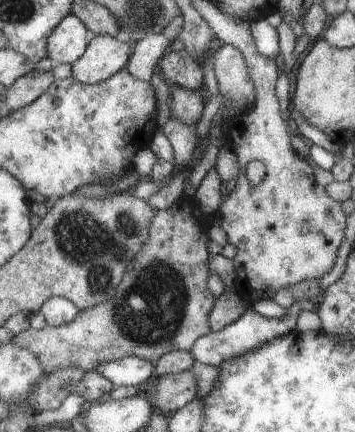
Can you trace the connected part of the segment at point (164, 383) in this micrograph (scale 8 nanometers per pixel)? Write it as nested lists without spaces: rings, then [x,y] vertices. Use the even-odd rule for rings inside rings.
[[[190,370],[164,376],[155,375],[142,389],[155,409],[164,415],[179,411],[198,397],[196,377]]]

